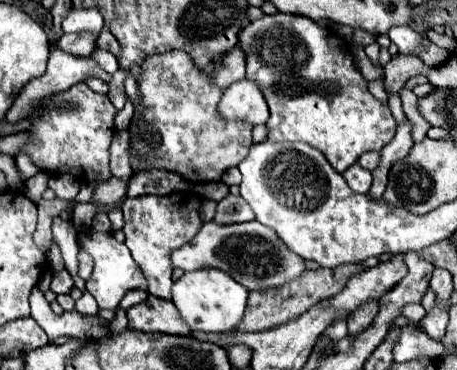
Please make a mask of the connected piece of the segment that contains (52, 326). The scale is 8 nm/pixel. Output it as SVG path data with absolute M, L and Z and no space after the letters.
M37 287L33 289L29 301L31 301L31 317L39 323L39 327L43 327L43 331L51 341L57 337L79 337L81 341L93 341L109 333L109 323L99 315L85 317L77 311L55 315Z

